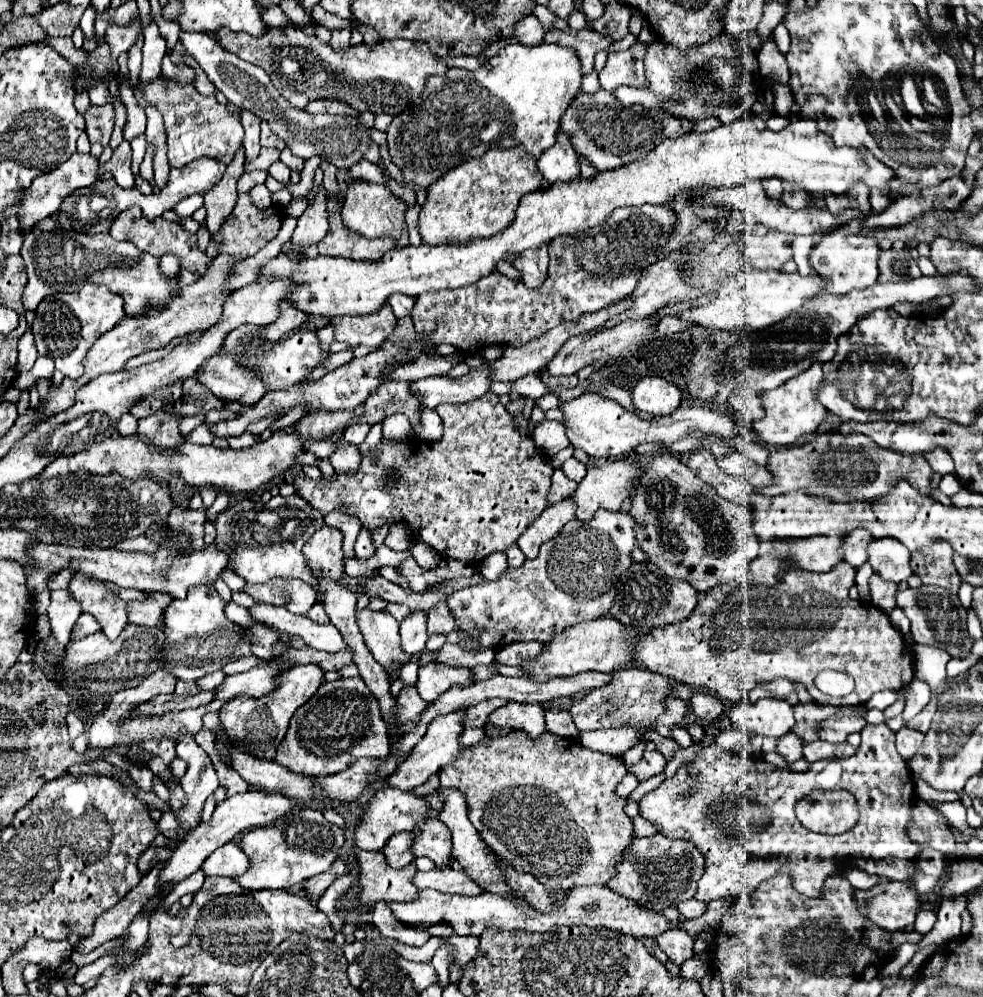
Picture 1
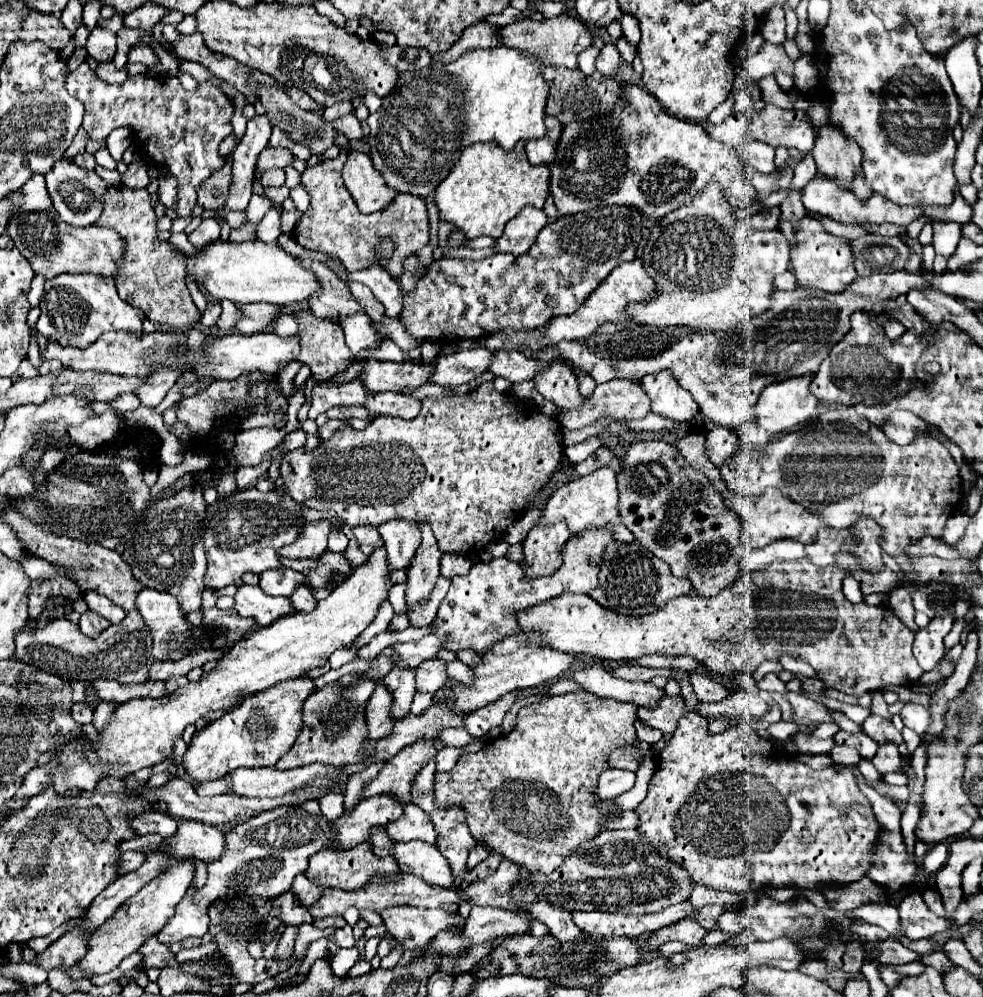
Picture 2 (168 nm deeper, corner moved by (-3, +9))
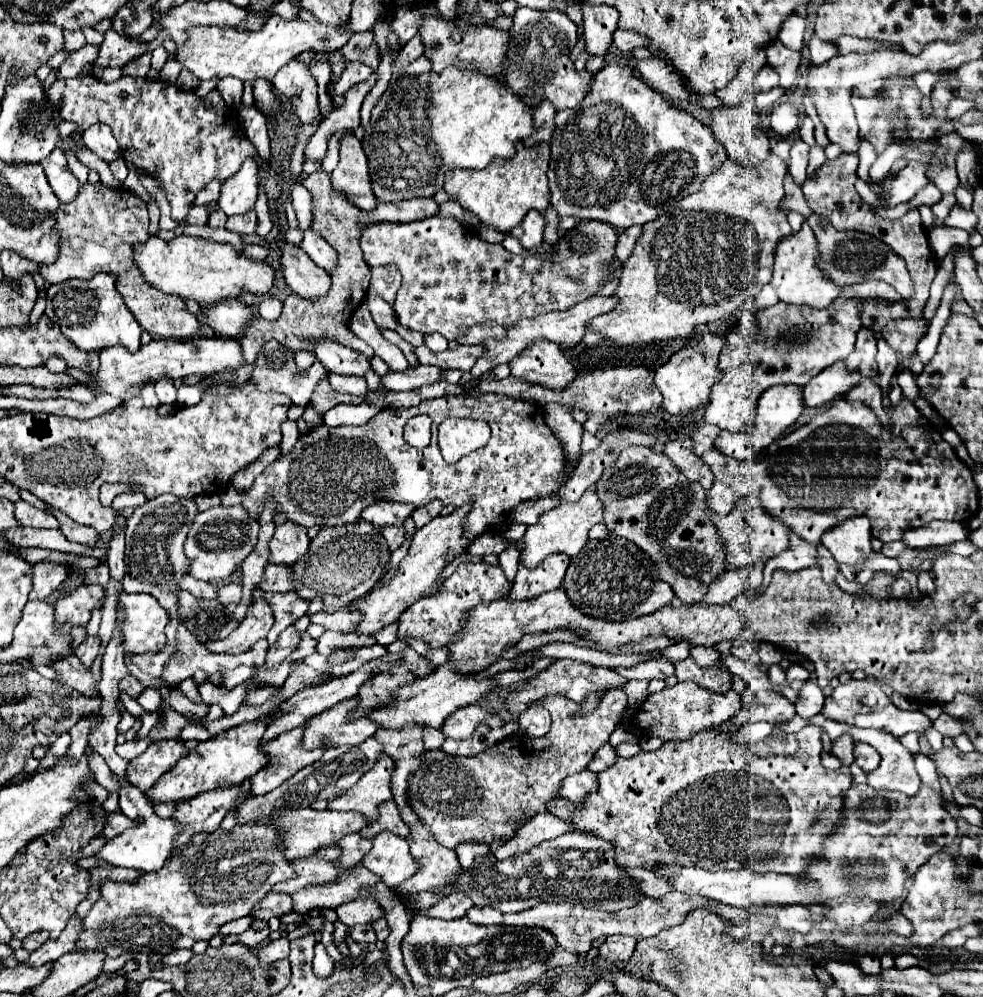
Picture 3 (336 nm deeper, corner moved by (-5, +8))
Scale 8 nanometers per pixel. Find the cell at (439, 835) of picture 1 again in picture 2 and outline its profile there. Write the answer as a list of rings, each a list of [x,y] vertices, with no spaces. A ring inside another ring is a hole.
[[[407,803],[405,813],[401,819],[385,825],[385,833],[393,837],[393,841],[413,841],[421,839],[425,843],[437,843],[437,833],[433,829],[433,823],[429,821],[429,815],[425,815],[417,805]]]

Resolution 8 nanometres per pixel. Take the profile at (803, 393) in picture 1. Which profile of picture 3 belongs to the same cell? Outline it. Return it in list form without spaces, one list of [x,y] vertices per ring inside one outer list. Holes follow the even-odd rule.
[[[781,384],[781,386],[771,386],[767,388],[757,404],[755,418],[741,430],[741,432],[721,432],[719,438],[715,440],[715,446],[725,454],[735,460],[745,460],[745,458],[755,458],[773,442],[775,438],[783,436],[787,428],[791,428],[799,416],[803,414],[805,404],[803,404],[803,388],[795,384]]]

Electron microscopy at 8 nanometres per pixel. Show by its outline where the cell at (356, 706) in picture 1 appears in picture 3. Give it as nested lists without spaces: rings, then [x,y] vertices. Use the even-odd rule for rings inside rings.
[[[307,722],[265,744],[267,754],[271,754],[271,762],[251,778],[253,794],[261,796],[275,790],[301,768],[317,762],[323,756],[323,752],[331,746],[331,744],[325,744],[315,750],[305,750],[303,748],[305,728],[307,728]]]

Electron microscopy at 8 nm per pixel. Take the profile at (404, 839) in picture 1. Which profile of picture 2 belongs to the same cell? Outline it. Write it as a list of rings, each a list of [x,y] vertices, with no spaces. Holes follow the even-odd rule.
[[[377,827],[373,829],[373,833],[369,835],[369,841],[371,841],[371,849],[377,857],[387,857],[391,855],[391,845],[393,845],[393,839],[387,837],[387,833],[383,831],[383,827]]]

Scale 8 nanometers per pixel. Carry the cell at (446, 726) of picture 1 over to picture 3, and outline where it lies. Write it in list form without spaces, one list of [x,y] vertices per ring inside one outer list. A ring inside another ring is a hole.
[[[387,754],[379,756],[379,762],[359,778],[359,782],[343,794],[343,798],[335,798],[329,802],[329,810],[355,810],[367,814],[367,818],[379,818],[379,804],[393,800],[391,792],[391,776],[395,770],[395,760]]]

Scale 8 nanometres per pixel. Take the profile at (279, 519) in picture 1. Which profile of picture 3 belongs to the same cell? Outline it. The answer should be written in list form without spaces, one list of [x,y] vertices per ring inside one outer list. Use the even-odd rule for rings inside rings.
[[[213,506],[205,512],[199,512],[185,542],[185,554],[191,562],[189,574],[203,582],[229,578],[257,544],[257,534],[259,522],[251,520],[243,508],[235,510],[235,506]]]

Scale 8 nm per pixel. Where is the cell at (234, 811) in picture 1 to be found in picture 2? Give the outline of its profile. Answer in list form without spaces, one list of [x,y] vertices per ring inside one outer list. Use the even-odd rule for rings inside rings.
[[[185,859],[179,865],[157,875],[157,879],[149,881],[137,895],[133,895],[129,901],[125,901],[125,905],[121,905],[121,909],[117,909],[113,913],[113,917],[109,917],[105,921],[105,925],[101,925],[89,937],[89,949],[87,949],[85,957],[81,957],[81,961],[77,961],[77,965],[85,971],[85,975],[93,977],[93,975],[109,973],[127,955],[137,951],[149,937],[153,937],[173,917],[175,907],[183,899],[193,875],[195,875],[195,865],[189,859]]]

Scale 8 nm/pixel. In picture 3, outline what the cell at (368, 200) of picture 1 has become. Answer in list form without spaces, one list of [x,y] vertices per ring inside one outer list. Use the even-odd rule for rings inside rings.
[[[345,134],[341,138],[339,164],[333,170],[331,180],[333,180],[333,188],[345,194],[357,208],[363,210],[375,208],[377,198],[373,194],[367,158],[361,148],[361,142],[353,134]]]

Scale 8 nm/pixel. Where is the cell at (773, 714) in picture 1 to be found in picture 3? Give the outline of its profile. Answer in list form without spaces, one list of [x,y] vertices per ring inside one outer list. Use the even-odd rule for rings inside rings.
[[[679,682],[677,686],[667,686],[665,690],[651,694],[635,712],[635,728],[647,736],[659,736],[661,740],[681,740],[703,728],[717,728],[725,720],[731,720],[741,708],[741,696],[735,690],[727,694],[715,694],[699,688],[695,682]]]

